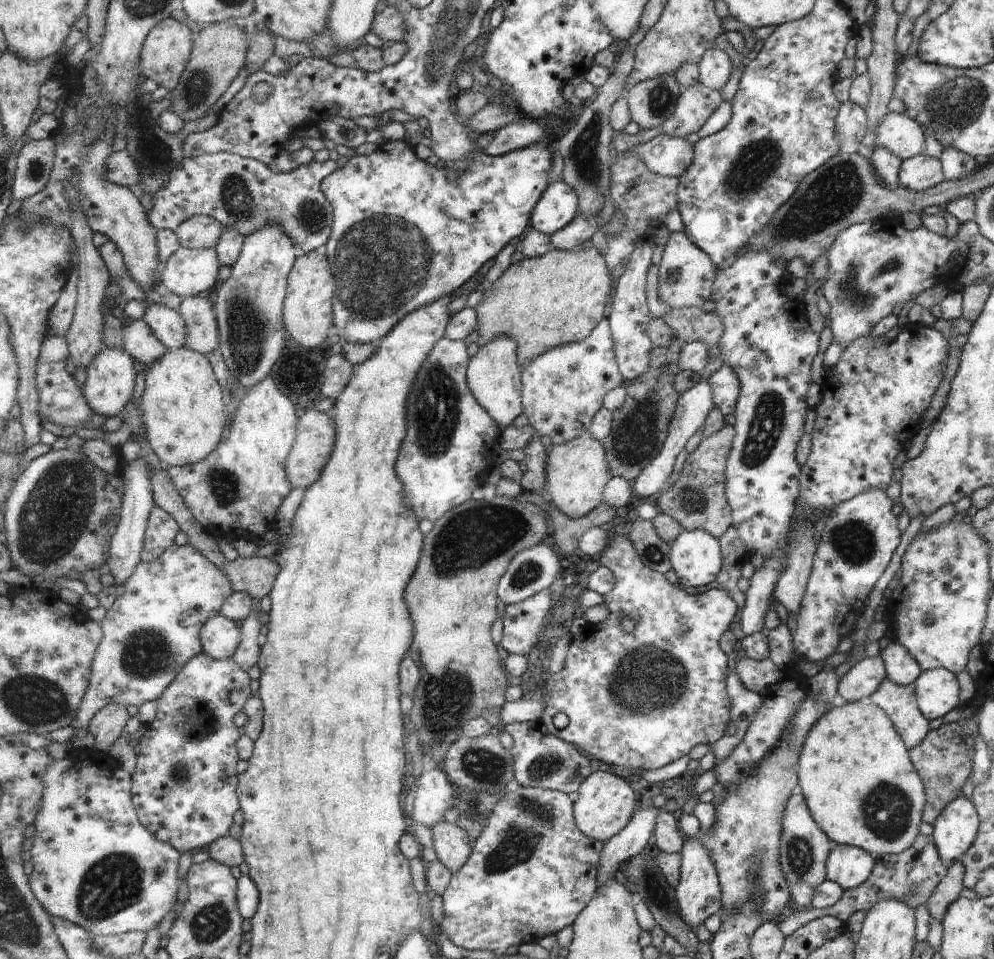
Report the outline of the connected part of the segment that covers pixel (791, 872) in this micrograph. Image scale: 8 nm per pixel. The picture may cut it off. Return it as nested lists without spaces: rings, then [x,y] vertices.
[[[798,789],[791,794],[790,800],[786,804],[786,810],[784,810],[784,816],[782,816],[780,854],[778,854],[780,870],[782,870],[782,874],[784,874],[790,889],[792,889],[792,886],[800,884],[800,882],[806,882],[808,886],[816,889],[824,880],[827,880],[827,859],[832,847],[833,843],[830,841],[830,838],[820,830],[818,824],[810,816],[808,806],[806,805],[806,798]]]

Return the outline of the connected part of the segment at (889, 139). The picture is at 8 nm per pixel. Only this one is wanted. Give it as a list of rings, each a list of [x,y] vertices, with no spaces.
[[[888,112],[874,130],[875,148],[886,148],[900,161],[914,158],[926,150],[926,136],[916,120],[904,114]]]

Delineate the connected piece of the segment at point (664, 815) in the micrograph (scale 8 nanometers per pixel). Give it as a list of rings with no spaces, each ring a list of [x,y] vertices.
[[[666,810],[660,812],[655,836],[656,850],[668,853],[681,853],[687,842],[687,837],[680,826],[680,820]]]

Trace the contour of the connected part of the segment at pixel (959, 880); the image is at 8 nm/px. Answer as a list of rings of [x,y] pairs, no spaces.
[[[962,861],[952,862],[947,869],[948,874],[936,886],[936,890],[932,892],[932,896],[925,904],[931,917],[938,922],[944,920],[946,910],[950,908],[950,904],[954,904],[960,898],[959,894],[964,888],[965,867]]]

